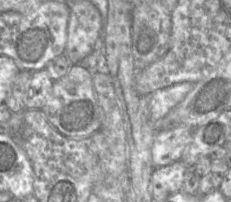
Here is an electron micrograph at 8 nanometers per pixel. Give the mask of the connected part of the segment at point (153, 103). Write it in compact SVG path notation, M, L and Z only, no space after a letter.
M184 81L158 89L148 96L150 120L153 124L165 117L193 88L193 83Z

